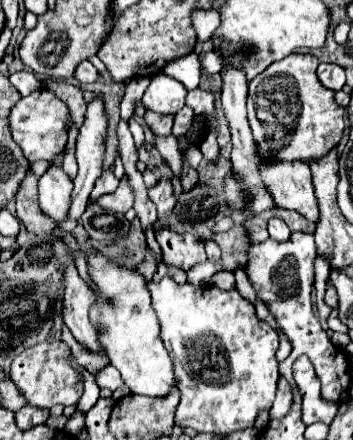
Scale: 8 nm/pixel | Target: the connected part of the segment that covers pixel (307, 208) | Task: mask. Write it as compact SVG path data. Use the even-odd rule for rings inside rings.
M257 146L255 160L275 204L287 210L297 210L307 220L317 222L317 202L313 194L309 166L297 160L285 162L277 158L261 158Z

